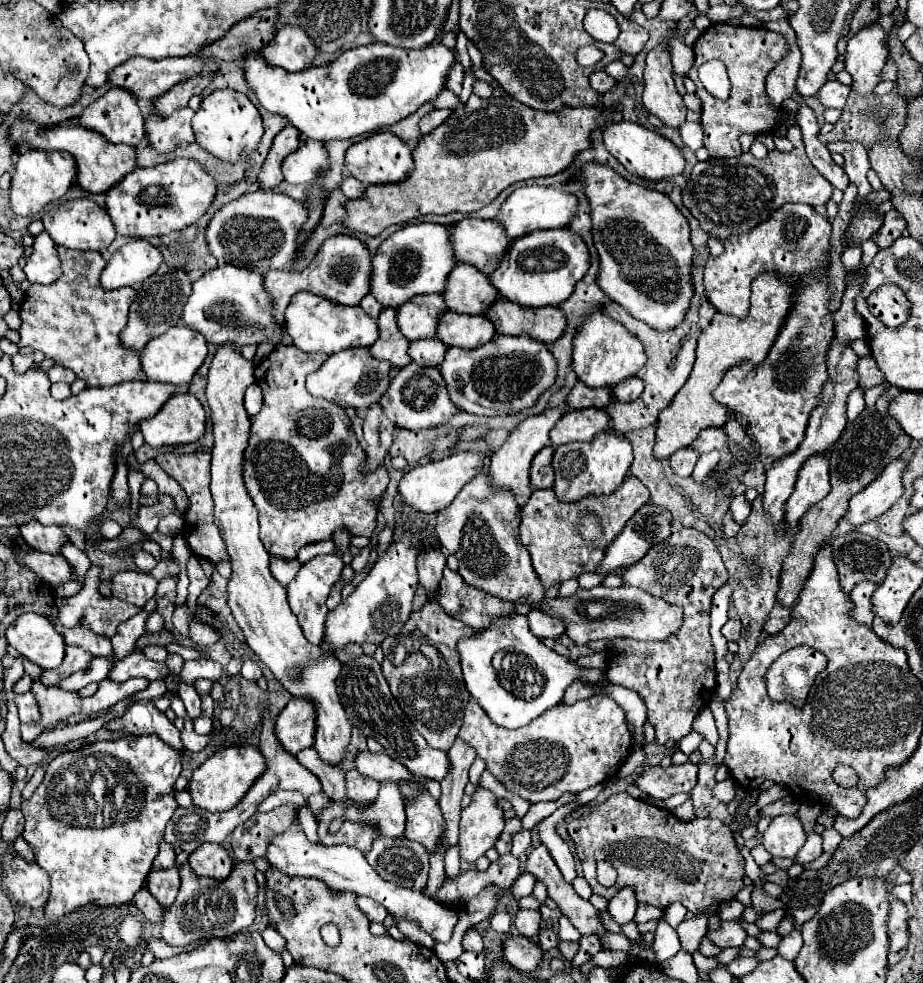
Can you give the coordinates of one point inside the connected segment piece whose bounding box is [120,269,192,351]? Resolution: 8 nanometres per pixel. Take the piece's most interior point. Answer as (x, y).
(158, 306)

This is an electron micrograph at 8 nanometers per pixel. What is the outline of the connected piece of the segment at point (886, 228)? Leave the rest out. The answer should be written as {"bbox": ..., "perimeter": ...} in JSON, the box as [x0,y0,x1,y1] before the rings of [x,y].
{"bbox":[872,209,907,249],"perimeter":[[[890,209],[890,211],[884,215],[884,225],[878,229],[878,233],[872,237],[872,241],[874,241],[880,249],[890,247],[890,245],[901,236],[906,227],[907,223],[903,216],[896,211],[896,209]]]}

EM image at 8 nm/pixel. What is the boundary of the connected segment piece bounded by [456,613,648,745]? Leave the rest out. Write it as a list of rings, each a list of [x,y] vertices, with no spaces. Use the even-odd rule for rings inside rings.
[[[514,613],[508,617],[492,619],[492,623],[486,629],[474,633],[472,637],[460,639],[456,649],[460,655],[466,689],[478,701],[478,705],[486,711],[486,715],[500,727],[518,729],[518,727],[528,725],[546,709],[558,705],[568,685],[572,685],[574,681],[582,681],[588,687],[598,689],[596,695],[612,697],[624,709],[628,729],[632,729],[634,745],[640,745],[644,739],[644,725],[648,721],[644,699],[632,689],[626,689],[614,683],[604,683],[606,681],[604,671],[582,667],[576,661],[564,655],[558,655],[554,649],[546,647],[536,635],[530,633],[526,615]],[[496,653],[504,653],[500,669],[492,665],[492,659]]]

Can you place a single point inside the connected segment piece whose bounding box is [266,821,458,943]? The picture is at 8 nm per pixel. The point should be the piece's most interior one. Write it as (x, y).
(344, 868)

